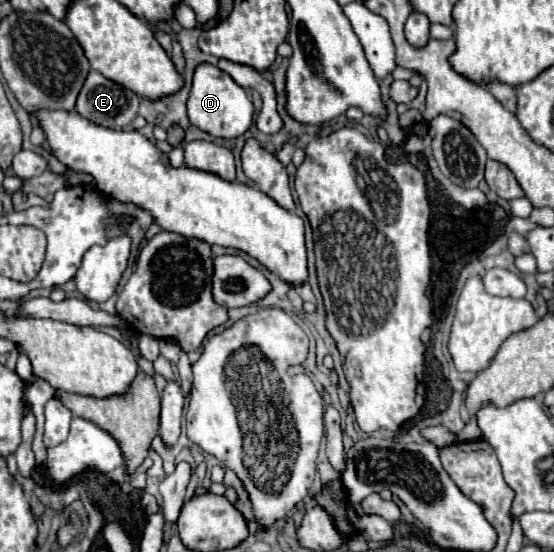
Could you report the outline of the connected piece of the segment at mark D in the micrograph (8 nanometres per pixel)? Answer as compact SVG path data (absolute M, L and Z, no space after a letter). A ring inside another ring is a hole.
M208 63L196 67L192 91L188 97L188 117L192 125L210 133L212 137L234 139L248 131L248 127L252 125L252 115L254 115L254 105L246 89L240 87L228 73Z

